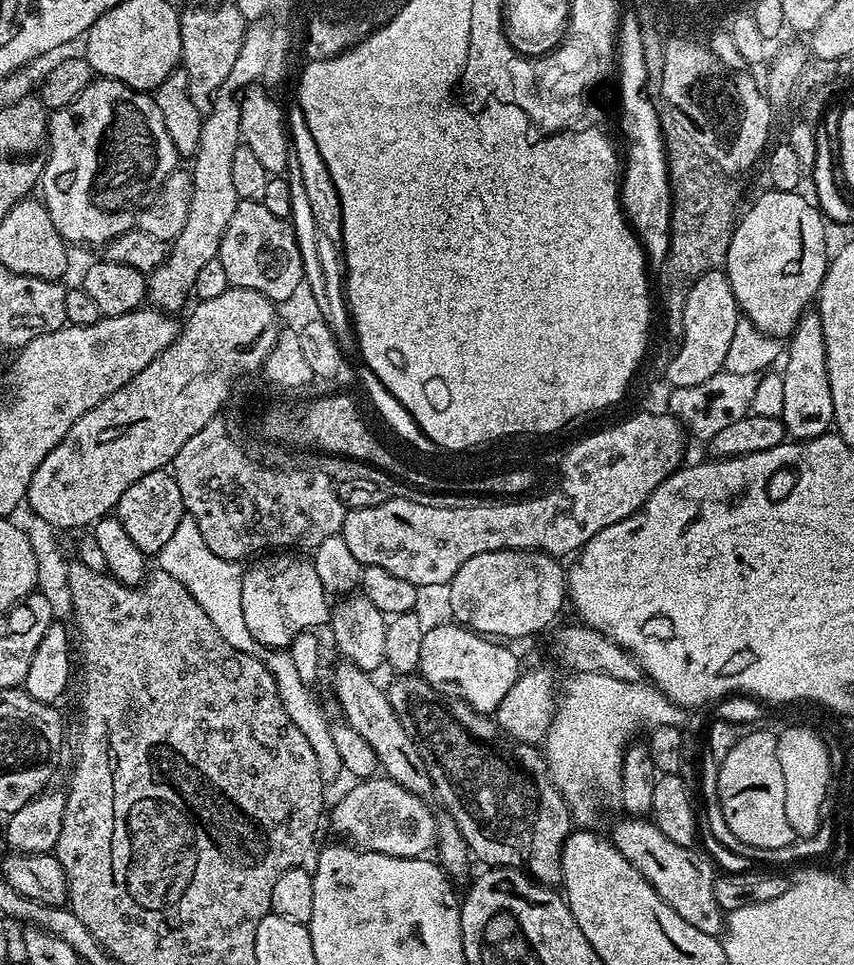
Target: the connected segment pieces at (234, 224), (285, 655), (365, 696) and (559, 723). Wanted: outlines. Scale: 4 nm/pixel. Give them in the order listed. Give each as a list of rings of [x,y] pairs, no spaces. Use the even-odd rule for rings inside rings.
[[[237,199],[234,215],[230,217],[230,226],[226,226],[226,234],[222,234],[218,259],[226,270],[226,278],[231,287],[258,291],[273,302],[286,300],[294,290],[301,290],[304,284],[304,263],[298,250],[295,228],[288,220],[278,218],[278,214],[270,214],[270,210],[266,210],[266,206],[259,200]]]
[[[185,514],[182,522],[178,522],[174,529],[174,535],[162,546],[158,554],[159,571],[170,574],[170,578],[178,578],[190,594],[194,594],[194,600],[206,610],[206,615],[210,617],[210,622],[218,629],[218,634],[230,642],[238,650],[242,650],[251,656],[257,656],[270,670],[270,674],[276,680],[278,694],[282,698],[282,706],[286,706],[286,714],[290,714],[290,722],[302,730],[306,742],[310,742],[314,754],[318,758],[320,772],[325,778],[341,775],[340,759],[338,750],[334,746],[334,737],[330,734],[329,717],[324,717],[324,708],[316,701],[316,696],[311,692],[309,681],[302,679],[298,675],[298,670],[294,666],[294,658],[291,651],[281,650],[279,648],[266,648],[259,644],[250,634],[246,626],[246,618],[242,614],[242,578],[244,572],[241,565],[234,560],[218,558],[210,546],[206,546],[206,538],[202,538],[202,530],[198,530],[198,522],[194,518]]]
[[[340,662],[336,673],[332,676],[332,688],[336,691],[336,700],[340,703],[342,719],[350,725],[370,746],[376,754],[376,761],[387,779],[398,782],[415,796],[425,798],[433,795],[432,779],[426,770],[426,762],[422,762],[422,754],[418,754],[418,746],[406,734],[398,714],[394,714],[394,706],[390,706],[388,693],[383,687],[375,684],[373,677],[358,666],[347,662]]]
[[[578,672],[571,679],[565,688],[563,685],[556,714],[552,717],[548,734],[542,741],[542,751],[547,759],[552,781],[568,801],[575,823],[580,826],[592,826],[596,820],[596,807],[600,804],[600,795],[605,792],[606,795],[615,797],[620,791],[624,751],[633,743],[635,736],[632,735],[639,728],[651,730],[658,726],[674,726],[683,729],[690,712],[689,709],[675,704],[673,700],[665,698],[662,692],[648,682],[622,682],[618,678],[610,678],[610,674],[601,672]]]

